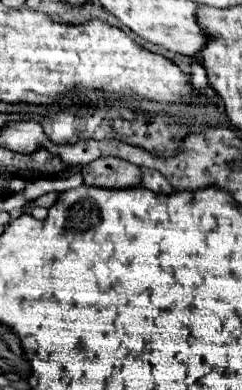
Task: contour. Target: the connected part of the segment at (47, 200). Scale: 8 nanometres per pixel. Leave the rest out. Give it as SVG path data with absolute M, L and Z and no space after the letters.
M50 192L28 202L23 208L25 214L30 214L32 209L35 207L50 208L56 200L58 200L59 194L57 192Z

